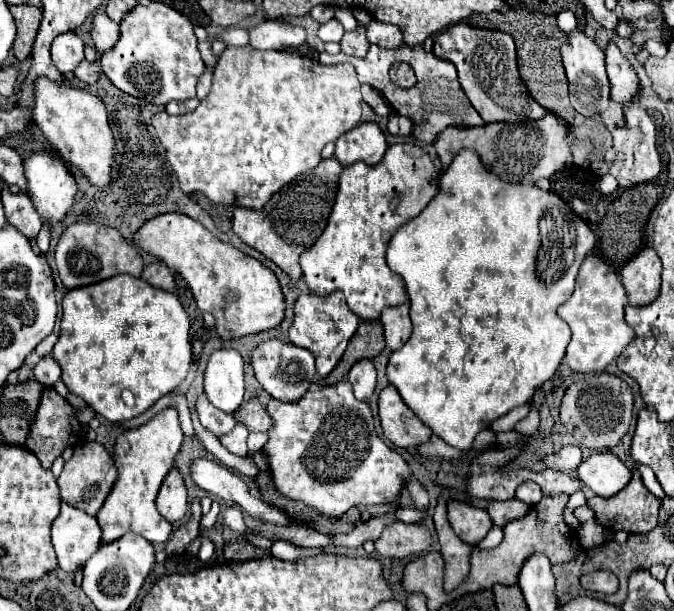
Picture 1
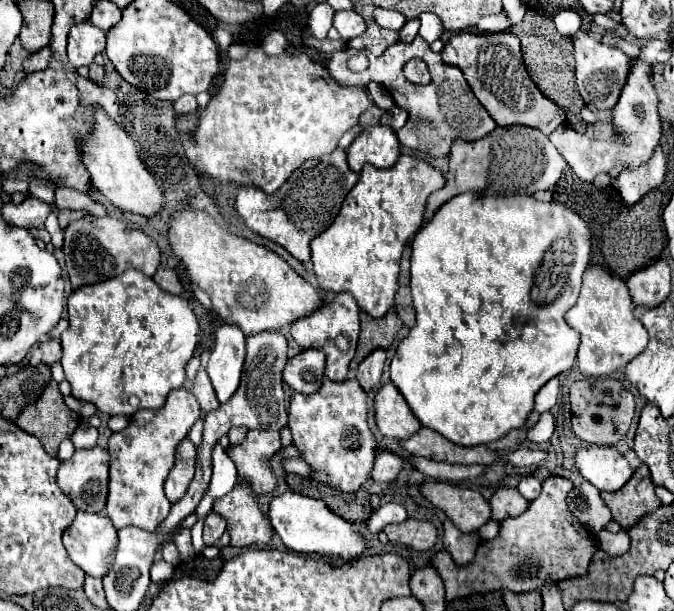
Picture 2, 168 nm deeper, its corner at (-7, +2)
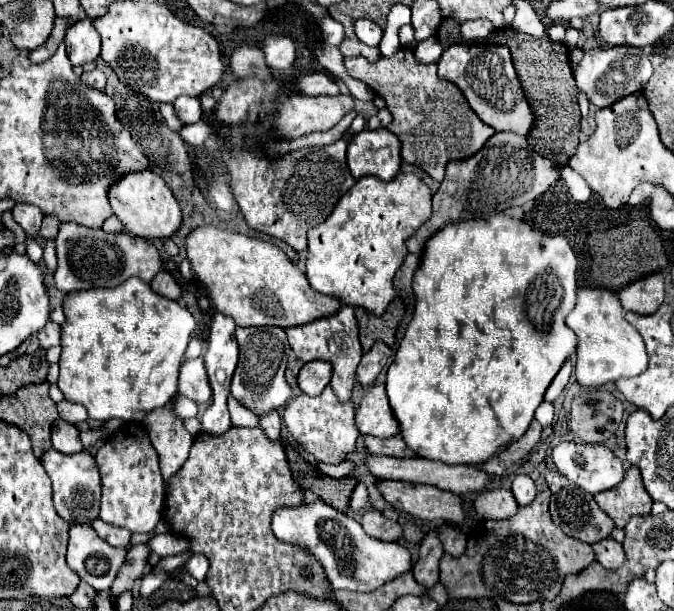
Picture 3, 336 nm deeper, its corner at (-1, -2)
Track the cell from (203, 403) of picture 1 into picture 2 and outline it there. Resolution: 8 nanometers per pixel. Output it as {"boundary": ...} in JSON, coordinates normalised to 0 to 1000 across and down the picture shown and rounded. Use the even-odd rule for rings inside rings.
{"boundary":[[[297,601],[297,607],[294,607],[294,614],[291,614],[291,627],[288,627],[288,633],[285,633],[285,643],[288,643],[288,650],[291,650],[294,660],[297,660],[297,666],[300,666],[306,676],[320,673],[320,669],[326,666],[326,656],[323,656],[320,643],[318,643],[318,633],[315,633],[312,620],[309,620],[309,610],[306,610],[306,604],[300,604],[300,601]]]}

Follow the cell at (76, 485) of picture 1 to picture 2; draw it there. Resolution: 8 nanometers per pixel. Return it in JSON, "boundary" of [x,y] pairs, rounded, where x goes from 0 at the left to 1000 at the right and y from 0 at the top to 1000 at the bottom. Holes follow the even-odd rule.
{"boundary":[[[151,732],[113,735],[104,755],[89,758],[86,794],[119,836],[148,840],[160,810],[163,745]]]}

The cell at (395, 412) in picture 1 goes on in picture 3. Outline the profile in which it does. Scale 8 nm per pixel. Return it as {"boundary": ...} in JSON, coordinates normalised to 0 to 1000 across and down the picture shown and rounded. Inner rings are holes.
{"boundary":[[[549,630],[543,637],[525,686],[537,712],[585,715],[591,709],[591,692],[585,689],[582,669],[576,663],[570,630]]]}

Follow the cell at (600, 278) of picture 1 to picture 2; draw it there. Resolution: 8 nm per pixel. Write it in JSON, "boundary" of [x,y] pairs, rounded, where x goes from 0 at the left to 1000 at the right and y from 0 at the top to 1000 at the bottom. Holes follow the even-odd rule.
{"boundary":[[[875,434],[866,444],[864,476],[855,499],[840,512],[840,529],[861,545],[858,568],[858,604],[872,617],[896,617],[923,601],[929,601],[947,578],[961,565],[961,545],[955,532],[938,516],[941,496],[935,489],[929,463],[893,440],[890,434]]]}

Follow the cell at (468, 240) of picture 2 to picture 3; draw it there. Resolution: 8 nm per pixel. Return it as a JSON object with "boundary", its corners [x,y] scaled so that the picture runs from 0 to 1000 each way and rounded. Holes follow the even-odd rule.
{"boundary":[[[745,349],[724,362],[668,365],[632,398],[626,437],[614,450],[614,519],[573,617],[593,712],[620,748],[712,761],[780,709],[813,630],[855,571],[855,548],[837,529],[855,499],[855,437],[855,417],[837,388],[810,388]],[[786,499],[798,499],[795,522]]]}

